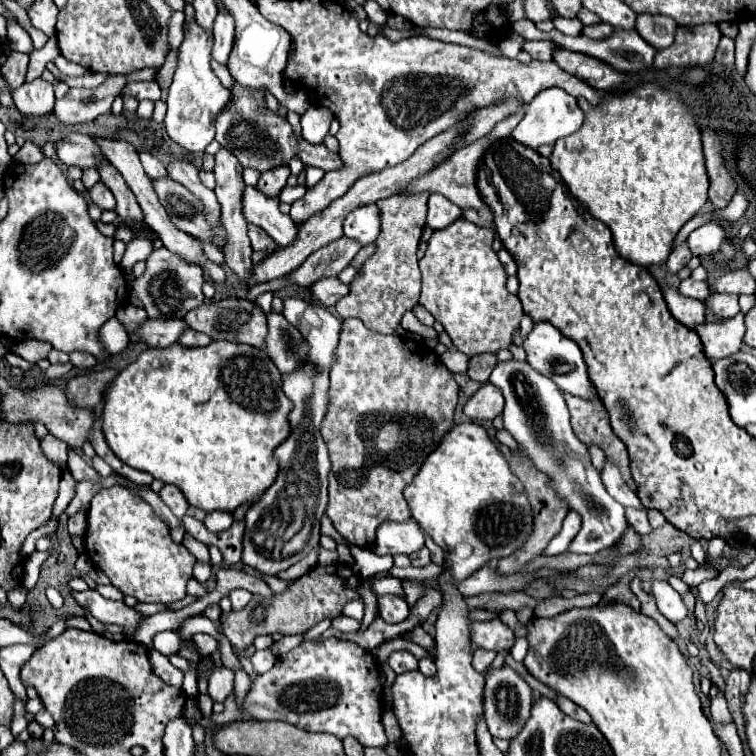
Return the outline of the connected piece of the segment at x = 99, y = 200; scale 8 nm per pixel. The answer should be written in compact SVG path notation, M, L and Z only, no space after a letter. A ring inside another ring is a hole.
M101 181L89 189L89 197L91 197L91 201L97 207L101 207L105 211L113 211L115 209L115 197L113 197L113 193Z

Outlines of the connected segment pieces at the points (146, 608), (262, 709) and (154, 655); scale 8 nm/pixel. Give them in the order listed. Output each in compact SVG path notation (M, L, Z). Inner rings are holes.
M138 603L134 609L139 611L143 616L150 616L161 611L169 611L167 605L159 605L159 603Z
M321 639L305 641L285 655L279 655L273 669L259 675L243 701L243 711L251 721L287 721L295 727L313 733L331 733L339 739L353 735L363 747L383 747L387 737L381 725L381 699L383 689L379 685L379 667L369 651L347 639Z
M153 649L153 651L149 653L149 657L151 657L151 667L153 667L153 671L155 671L165 683L175 685L175 687L181 687L181 685L183 685L183 673L181 673L179 669L175 669L165 655L161 655L159 651Z

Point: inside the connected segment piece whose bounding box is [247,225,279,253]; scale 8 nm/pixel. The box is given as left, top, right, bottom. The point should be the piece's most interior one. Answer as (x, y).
(260, 240)

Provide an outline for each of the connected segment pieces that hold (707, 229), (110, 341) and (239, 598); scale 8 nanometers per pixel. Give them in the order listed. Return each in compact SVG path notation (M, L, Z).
M707 223L699 229L695 229L687 237L687 243L689 243L689 249L693 255L711 255L717 249L721 249L725 237L727 235L719 223Z
M111 317L111 319L101 327L101 331L99 331L99 343L101 343L101 347L103 347L107 353L111 353L111 355L115 355L115 353L119 353L119 351L123 351L123 349L127 347L129 335L127 335L125 327L117 321L117 317Z
M235 589L235 591L231 591L231 593L229 593L229 599L231 599L233 609L243 609L243 607L249 603L251 593L249 593L249 591L245 591L245 589Z

